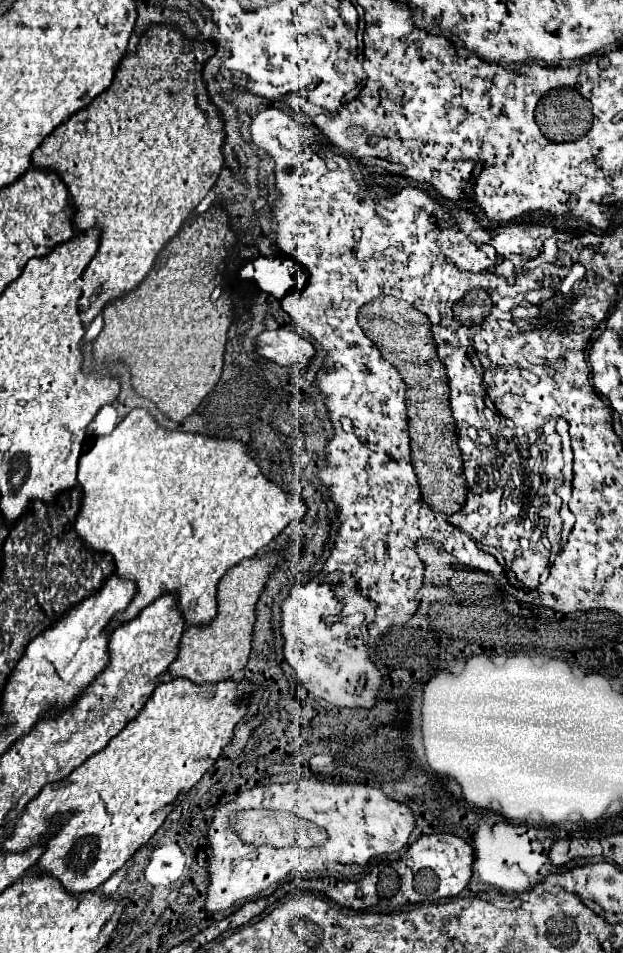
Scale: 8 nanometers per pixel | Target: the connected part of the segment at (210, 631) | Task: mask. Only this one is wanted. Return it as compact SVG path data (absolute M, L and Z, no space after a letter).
M283 550L275 552L265 552L263 556L247 558L245 562L239 562L221 578L217 586L217 616L209 624L199 624L199 626L187 626L185 636L181 638L181 650L177 660L169 666L167 674L171 678L183 676L189 678L195 684L205 684L205 682L219 682L219 680L229 680L233 674L243 668L249 660L251 652L251 636L253 636L253 622L257 620L257 600L275 572L277 564L285 560Z

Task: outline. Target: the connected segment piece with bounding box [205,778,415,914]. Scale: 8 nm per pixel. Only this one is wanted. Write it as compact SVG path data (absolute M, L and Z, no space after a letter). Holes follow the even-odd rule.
M301 778L289 784L271 784L271 786L257 786L253 790L247 790L239 794L237 800L221 806L215 812L215 818L209 828L209 846L211 846L211 858L209 858L209 874L211 884L207 892L207 912L219 912L227 910L239 900L249 900L253 896L259 896L273 884L281 882L289 874L298 874L305 878L311 872L323 872L341 874L345 878L351 878L355 874L361 874L363 868L379 854L399 852L407 842L415 828L415 814L413 810L397 800L387 798L379 788L373 788L369 784L329 784L315 778ZM253 808L267 808L267 810L287 810L301 818L309 818L311 822L325 828L329 834L329 840L313 850L297 850L297 848L271 848L269 844L247 844L239 838L239 834L233 828L233 816L241 810L253 810Z

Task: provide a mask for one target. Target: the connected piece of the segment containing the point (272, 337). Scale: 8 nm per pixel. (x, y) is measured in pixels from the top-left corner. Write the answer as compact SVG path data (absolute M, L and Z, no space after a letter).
M267 330L257 338L257 354L281 364L305 370L315 358L315 346L291 330Z

